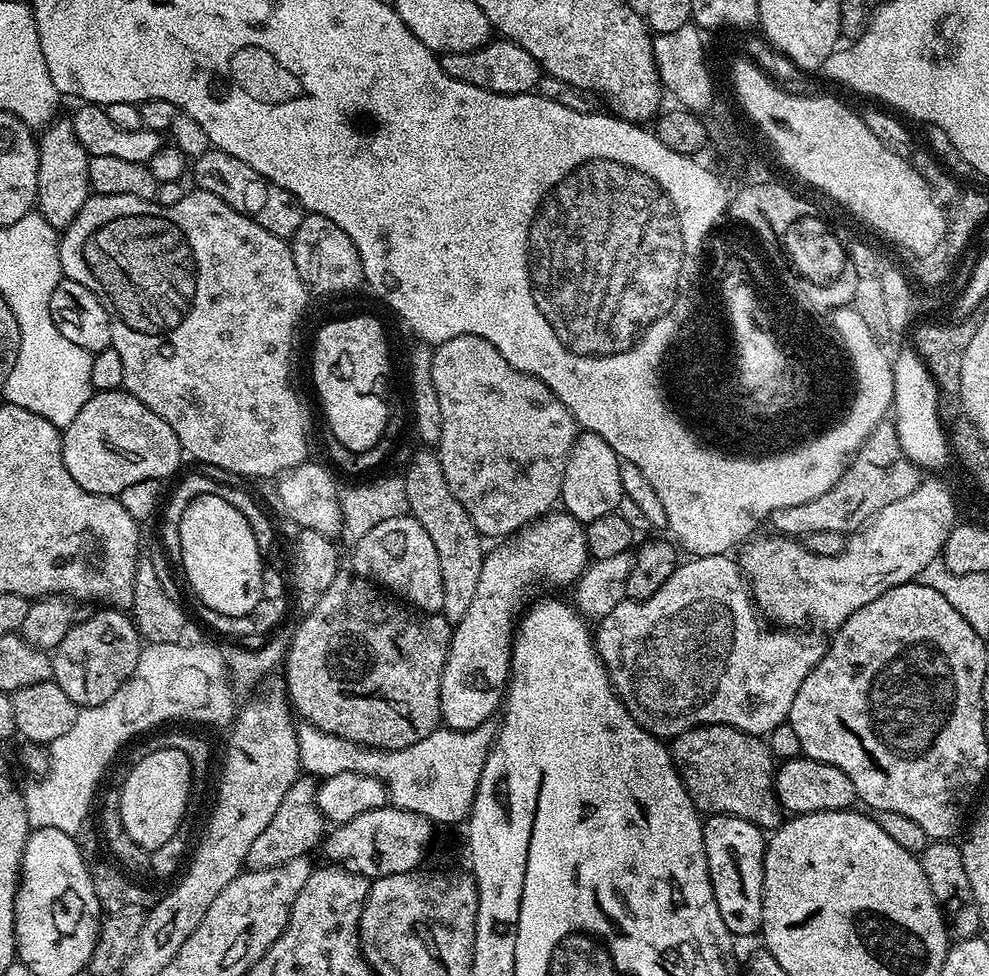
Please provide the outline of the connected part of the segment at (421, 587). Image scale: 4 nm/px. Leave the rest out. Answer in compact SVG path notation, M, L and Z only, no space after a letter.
M407 514L389 521L379 522L366 535L355 541L352 552L351 571L365 580L377 580L384 586L390 586L396 598L402 599L408 606L424 614L436 614L442 606L442 569L438 566L438 552L434 550L434 542L430 542L430 534L422 530L422 526L413 516Z

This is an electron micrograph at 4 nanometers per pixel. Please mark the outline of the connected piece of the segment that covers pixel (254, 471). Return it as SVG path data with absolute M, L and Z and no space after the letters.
M192 190L182 198L182 202L174 202L174 206L162 206L156 203L155 200L130 198L126 194L110 194L109 196L99 194L89 195L88 201L78 210L78 214L70 222L70 226L63 229L59 241L61 273L69 280L82 282L82 286L86 286L86 290L90 290L96 295L106 310L108 321L110 322L112 348L118 350L118 358L122 358L123 391L129 392L131 396L138 398L138 402L142 402L150 410L154 410L154 414L158 414L158 418L170 422L170 430L174 430L174 434L178 434L178 442L180 443L181 449L183 449L187 455L189 452L194 459L201 460L204 464L213 464L214 467L221 468L224 472L237 472L240 476L272 476L271 478L279 477L285 470L297 468L299 464L303 464L309 459L308 436L304 433L304 416L300 413L300 400L296 397L296 392L292 389L291 382L288 381L288 359L292 356L292 335L295 334L296 323L299 322L300 315L303 314L304 307L308 304L310 292L298 274L298 266L294 266L292 246L285 237L270 234L270 230L262 230L262 226L258 226L258 222L254 222L248 216L243 216L241 212L235 212L226 202L222 202L222 198L218 198L209 192Z

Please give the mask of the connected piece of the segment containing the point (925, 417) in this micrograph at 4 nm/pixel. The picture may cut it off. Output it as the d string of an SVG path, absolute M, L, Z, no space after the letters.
M905 346L892 360L894 398L892 423L896 428L902 450L923 471L936 470L951 463L952 455L947 431L940 420L940 393L929 368L910 346Z

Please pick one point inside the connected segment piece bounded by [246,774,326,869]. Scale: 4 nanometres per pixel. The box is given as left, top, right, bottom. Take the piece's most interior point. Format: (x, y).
(297, 826)

